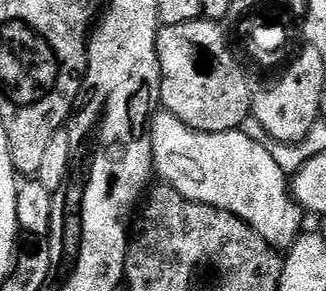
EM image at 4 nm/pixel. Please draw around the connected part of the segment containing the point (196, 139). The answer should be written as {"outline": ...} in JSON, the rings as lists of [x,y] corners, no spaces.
{"outline":[[[162,109],[159,112],[159,115],[157,112],[153,116],[149,124],[148,134],[154,150],[154,170],[157,178],[162,178],[159,180],[164,181],[165,186],[175,187],[186,199],[221,211],[230,211],[252,229],[256,229],[256,233],[260,233],[260,237],[264,237],[264,241],[271,243],[275,249],[289,249],[297,241],[298,236],[304,231],[304,211],[292,194],[287,172],[282,171],[280,165],[276,165],[276,161],[265,153],[265,142],[252,141],[252,137],[248,137],[241,129],[224,133],[194,131],[169,111]]]}

